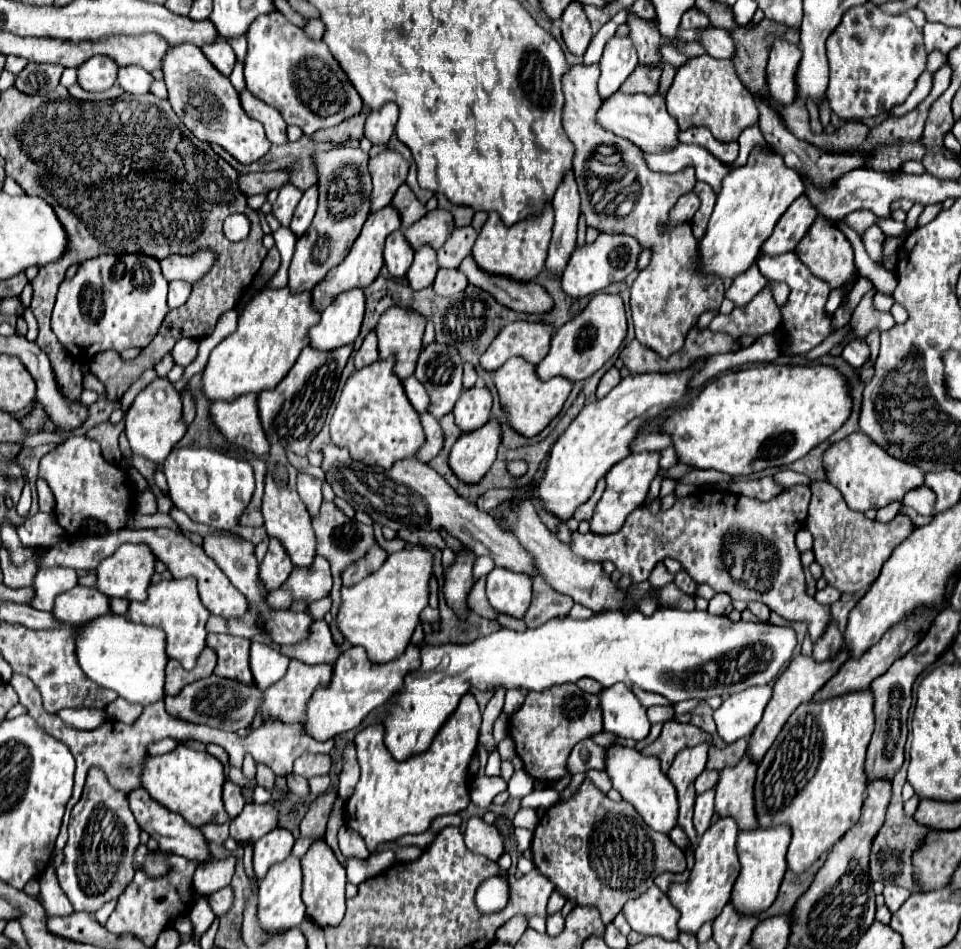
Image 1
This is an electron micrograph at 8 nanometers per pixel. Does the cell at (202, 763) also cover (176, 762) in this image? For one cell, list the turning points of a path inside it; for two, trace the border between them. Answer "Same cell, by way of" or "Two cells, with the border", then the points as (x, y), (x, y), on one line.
Same cell, by way of (192, 777)

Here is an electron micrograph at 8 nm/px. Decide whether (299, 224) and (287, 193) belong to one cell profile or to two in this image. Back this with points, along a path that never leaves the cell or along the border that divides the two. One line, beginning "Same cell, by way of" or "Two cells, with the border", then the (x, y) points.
Two cells, with the border (289, 227), (289, 224), (291, 224), (291, 220), (293, 220), (293, 214), (295, 213), (297, 206), (299, 205), (300, 199), (303, 197), (303, 193)

